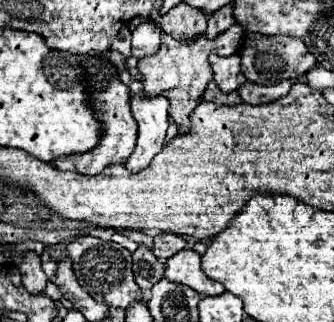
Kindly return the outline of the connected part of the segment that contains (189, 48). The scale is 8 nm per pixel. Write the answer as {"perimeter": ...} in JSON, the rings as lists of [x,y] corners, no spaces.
{"perimeter":[[[232,24],[228,32],[222,32],[212,40],[204,34],[194,36],[192,40],[176,40],[174,36],[164,36],[160,52],[138,60],[138,70],[144,76],[144,92],[148,96],[166,96],[170,100],[170,116],[178,124],[178,130],[188,132],[188,116],[192,108],[196,108],[196,104],[200,102],[206,84],[212,80],[212,66],[208,62],[210,52],[216,52],[218,56],[236,54],[242,40],[244,30],[240,24]]]}

